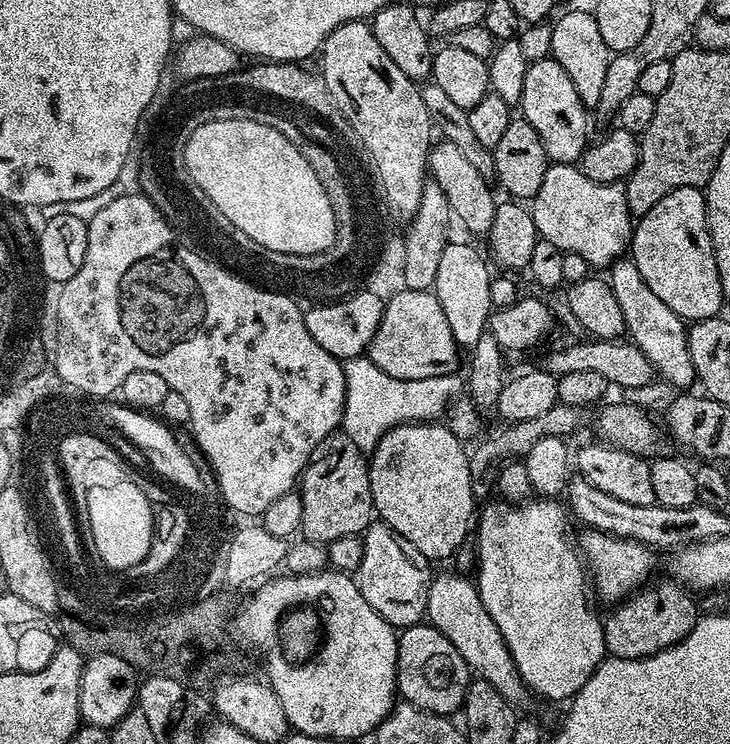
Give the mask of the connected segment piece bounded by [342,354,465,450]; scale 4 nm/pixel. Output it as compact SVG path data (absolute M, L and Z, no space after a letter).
M365 354L343 361L346 378L342 432L361 450L371 450L391 428L413 422L432 422L445 415L450 401L465 391L460 374L402 381L378 368Z

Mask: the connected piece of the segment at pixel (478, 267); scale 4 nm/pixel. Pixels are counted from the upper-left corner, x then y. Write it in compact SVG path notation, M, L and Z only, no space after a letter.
M450 242L442 250L442 259L438 262L438 278L434 285L434 293L446 314L447 325L459 347L471 350L486 334L488 318L494 309L490 302L490 282L493 273L488 272L489 261L479 256L468 244Z

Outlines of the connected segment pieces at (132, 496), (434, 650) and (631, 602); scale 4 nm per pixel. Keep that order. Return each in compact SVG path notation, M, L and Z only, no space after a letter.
M120 480L117 484L96 484L88 492L88 528L92 531L92 544L100 555L99 563L109 570L135 569L152 552L154 507L148 496L132 480Z
M413 622L399 633L396 646L396 686L405 701L424 712L452 718L455 712L457 715L464 707L469 683L468 663L431 624Z
M675 579L660 580L649 583L647 586L635 591L626 600L621 600L609 616L603 617L604 622L604 646L608 656L618 658L646 658L682 642L686 634L690 634L692 627L698 619L697 597L689 589Z

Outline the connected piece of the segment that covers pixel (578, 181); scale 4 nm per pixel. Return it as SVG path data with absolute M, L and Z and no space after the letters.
M549 163L546 178L542 178L542 186L538 186L538 194L530 201L530 211L539 239L554 242L554 246L558 246L564 252L582 254L582 258L593 269L607 269L629 251L634 217L628 211L624 184L594 182L590 178L586 178L586 174L576 164Z

